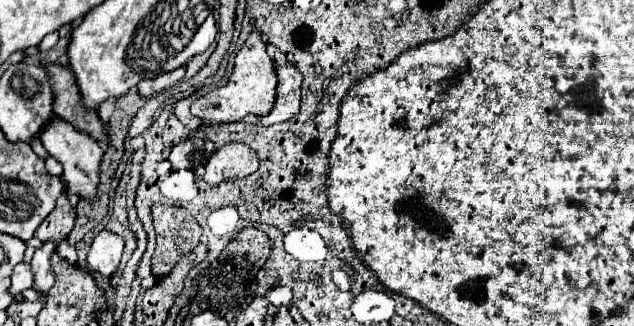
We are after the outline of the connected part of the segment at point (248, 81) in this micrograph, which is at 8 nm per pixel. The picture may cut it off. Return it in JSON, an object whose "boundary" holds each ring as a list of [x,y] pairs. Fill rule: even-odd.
{"boundary":[[[252,32],[236,56],[236,66],[228,80],[228,86],[216,88],[216,90],[208,92],[206,96],[198,98],[190,110],[194,116],[198,116],[206,122],[212,122],[212,124],[238,122],[250,114],[266,116],[276,102],[276,84],[278,84],[278,76],[276,76],[274,60],[268,56],[262,36],[258,32]]]}

